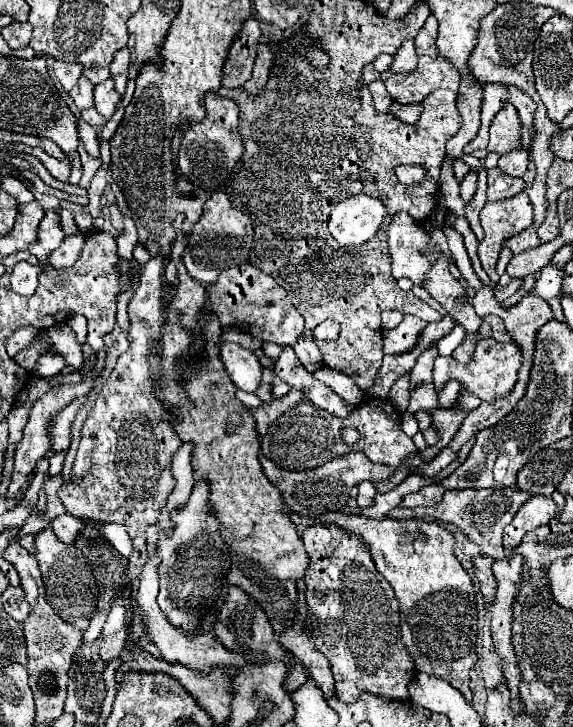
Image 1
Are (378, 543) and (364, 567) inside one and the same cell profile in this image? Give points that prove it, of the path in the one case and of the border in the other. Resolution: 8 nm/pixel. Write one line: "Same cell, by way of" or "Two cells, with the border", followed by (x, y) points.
Two cells, with the border (342, 527), (350, 534), (360, 536), (368, 550), (371, 551), (372, 560), (375, 560), (379, 573), (383, 574), (383, 577), (389, 582), (394, 594)

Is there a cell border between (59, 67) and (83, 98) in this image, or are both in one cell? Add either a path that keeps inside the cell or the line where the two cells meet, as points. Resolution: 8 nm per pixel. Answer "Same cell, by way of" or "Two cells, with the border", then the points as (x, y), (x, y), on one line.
Two cells, with the border (69, 92), (72, 91), (72, 88), (78, 83), (79, 77), (83, 74)

